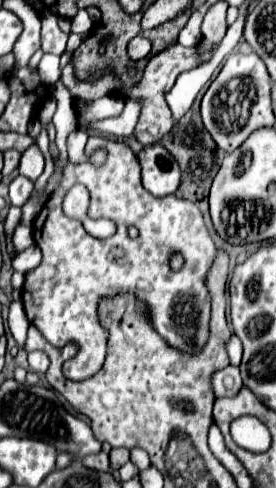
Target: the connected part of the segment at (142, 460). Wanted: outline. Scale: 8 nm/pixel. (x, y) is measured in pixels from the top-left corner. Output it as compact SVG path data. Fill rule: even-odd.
M131 448L131 462L135 462L139 470L149 468L149 456L147 452L143 452L143 448Z

